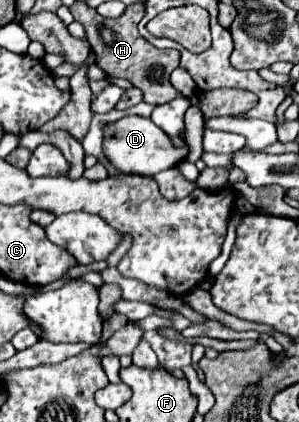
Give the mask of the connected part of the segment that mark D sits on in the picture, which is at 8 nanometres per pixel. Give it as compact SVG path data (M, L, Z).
M127 116L103 126L103 154L121 174L155 176L157 172L177 166L187 156L187 148L175 148L169 136L159 126L155 126L151 118Z

